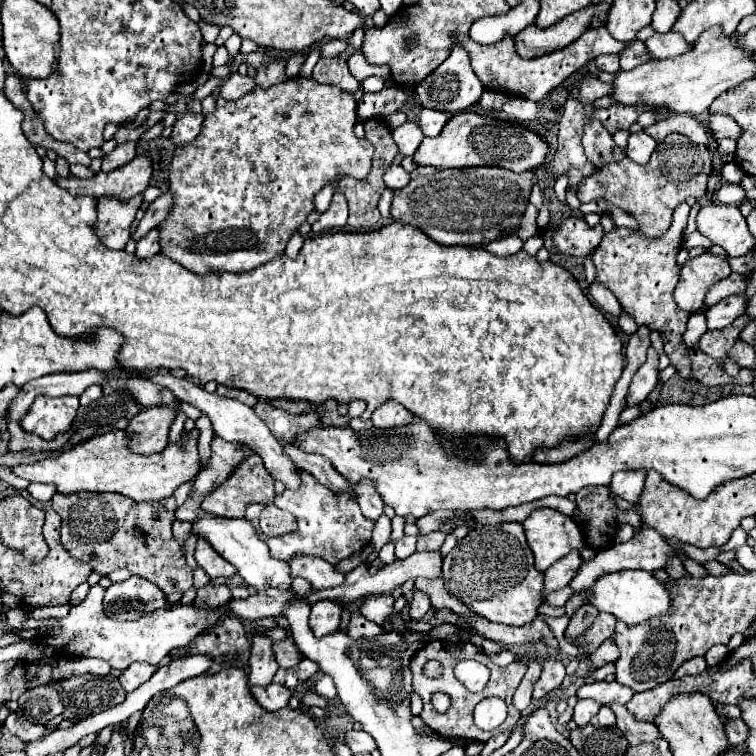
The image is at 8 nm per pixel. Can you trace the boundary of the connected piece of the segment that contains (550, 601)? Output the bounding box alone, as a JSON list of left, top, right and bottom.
[544,586,574,608]

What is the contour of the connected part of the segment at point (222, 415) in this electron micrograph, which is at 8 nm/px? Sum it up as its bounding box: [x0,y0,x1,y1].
[152,374,302,490]

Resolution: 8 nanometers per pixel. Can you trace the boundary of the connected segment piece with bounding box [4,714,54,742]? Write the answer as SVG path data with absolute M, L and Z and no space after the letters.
M10 714L10 716L6 718L4 726L8 728L8 732L10 732L10 734L18 736L18 738L20 738L20 740L24 740L24 742L40 740L40 736L44 738L44 736L48 736L48 734L52 734L52 732L54 732L54 730L52 730L52 728L48 728L48 726L32 724L32 722L28 722L26 718L18 718L16 714Z

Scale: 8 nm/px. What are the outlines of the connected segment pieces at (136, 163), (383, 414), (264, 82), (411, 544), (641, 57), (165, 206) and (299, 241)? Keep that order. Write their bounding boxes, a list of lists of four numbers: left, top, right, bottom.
[[54,156,152,200],[372,402,414,430],[256,62,288,88],[394,534,416,558],[618,40,648,70],[132,192,172,242],[286,234,304,260]]

